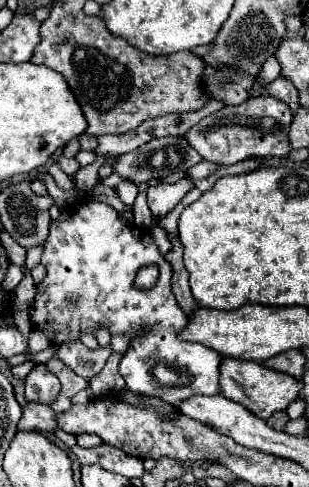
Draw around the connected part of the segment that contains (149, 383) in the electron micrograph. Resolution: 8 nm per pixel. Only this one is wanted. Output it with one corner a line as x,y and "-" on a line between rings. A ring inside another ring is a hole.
79,201
77,205
71,207
71,215
69,215
65,221
51,221
51,233
49,233
49,237
47,237
47,241
45,241
45,251
43,251
41,263
45,265
47,275
43,277
43,281
39,281
39,283
35,285
35,287
37,287
37,293
35,293
35,299
33,299
33,303
29,305
27,313
29,313
29,323
31,323
31,327
33,327
33,329
39,329
41,333
47,333
47,337
49,337
49,341
51,341
53,345
75,343
75,341
81,341
81,335
83,335
83,333
95,335
95,329
107,327
111,335
123,335
123,333
129,335
129,347
127,347
127,351
125,351
125,355
123,355
123,359
121,359
121,365
119,365
119,375
125,379
125,385
127,385
129,391
141,393
141,395
145,395
145,397
159,397
159,399
163,399
163,401
167,401
167,403
171,403
171,405
177,405
177,403
181,403
183,399
189,399
191,395
217,395
217,393
219,393
219,355
217,355
217,351
211,351
211,349
205,347
205,345
189,343
189,341
183,341
183,339
179,337
179,335
181,335
181,327
187,327
187,317
185,317
185,313
179,309
179,305
175,303
175,295
173,295
173,291
171,291
171,265
163,259
163,255
159,253
159,249
157,249
157,245
155,245
155,241
153,241
153,237
151,237
151,233
149,233
147,229
141,229
141,227
135,227
135,225
133,225
133,227
125,227
125,225
119,221
117,211
115,211
111,205
107,205
107,203
101,203
101,201
87,201
87,203
83,203
83,201
-
149,263
157,263
157,265
159,265
161,275
159,275
157,285
155,285
153,289
149,289
149,291
135,289
135,287
133,287
135,273
139,271
141,265
149,265

